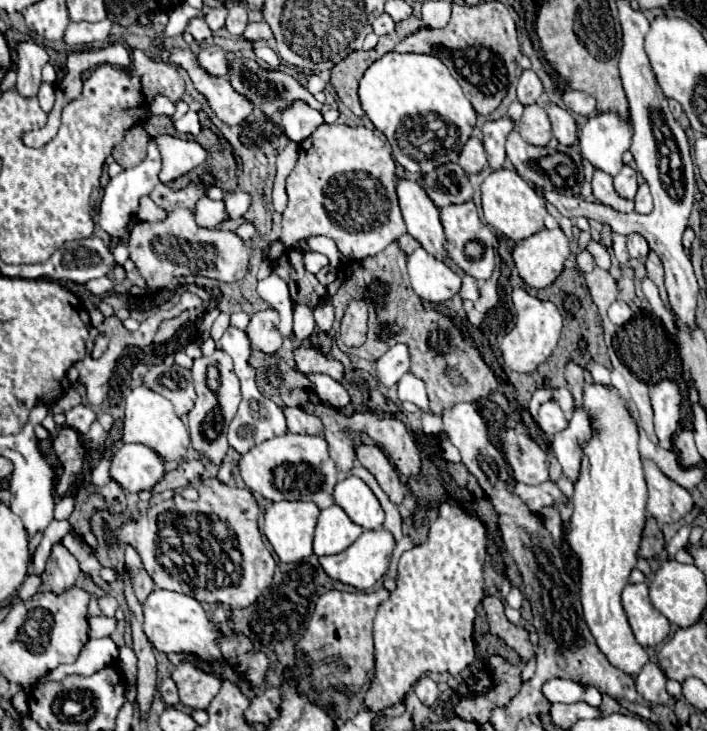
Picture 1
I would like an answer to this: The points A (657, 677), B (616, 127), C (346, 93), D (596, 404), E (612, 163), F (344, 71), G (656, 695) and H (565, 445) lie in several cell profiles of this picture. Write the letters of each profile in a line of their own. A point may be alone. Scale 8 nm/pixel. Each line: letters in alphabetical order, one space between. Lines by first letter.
A G
B E
C F
D
H

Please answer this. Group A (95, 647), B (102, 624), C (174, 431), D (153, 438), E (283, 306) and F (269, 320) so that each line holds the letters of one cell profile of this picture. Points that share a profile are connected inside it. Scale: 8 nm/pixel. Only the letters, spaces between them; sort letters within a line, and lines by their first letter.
A
B
C D
E
F

